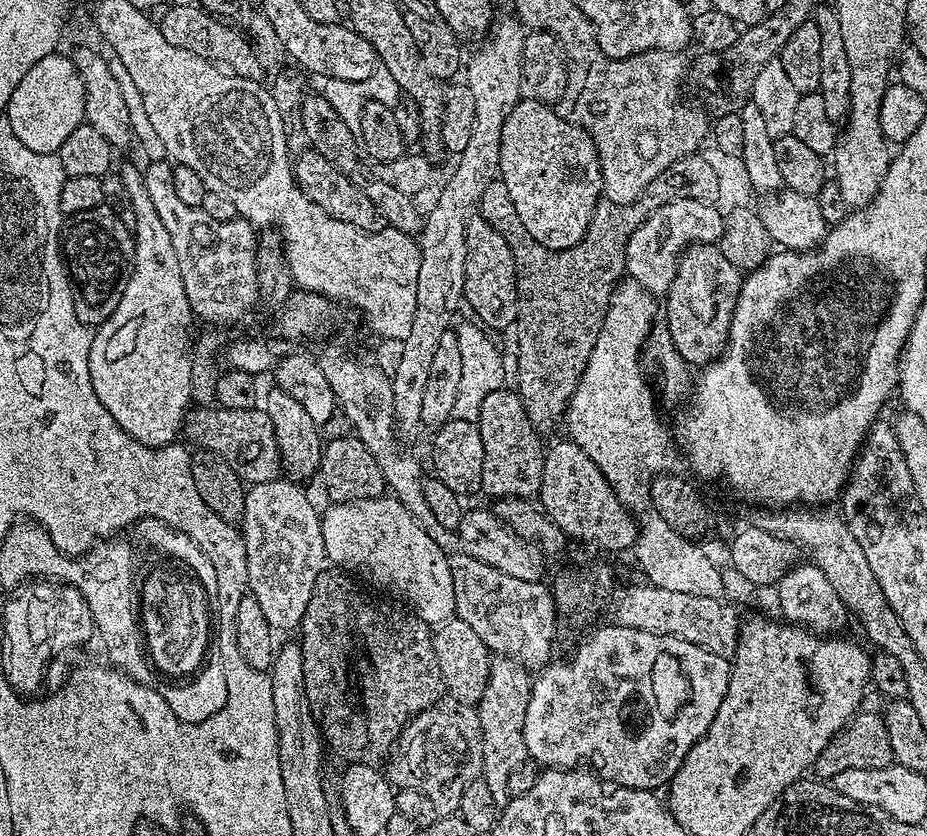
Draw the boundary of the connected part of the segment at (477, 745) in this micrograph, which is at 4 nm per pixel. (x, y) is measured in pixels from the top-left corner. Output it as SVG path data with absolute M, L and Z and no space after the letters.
M441 698L411 717L386 761L388 781L397 789L413 788L426 794L434 802L437 817L459 813L466 786L481 779L483 770L480 713L473 705L451 698Z

